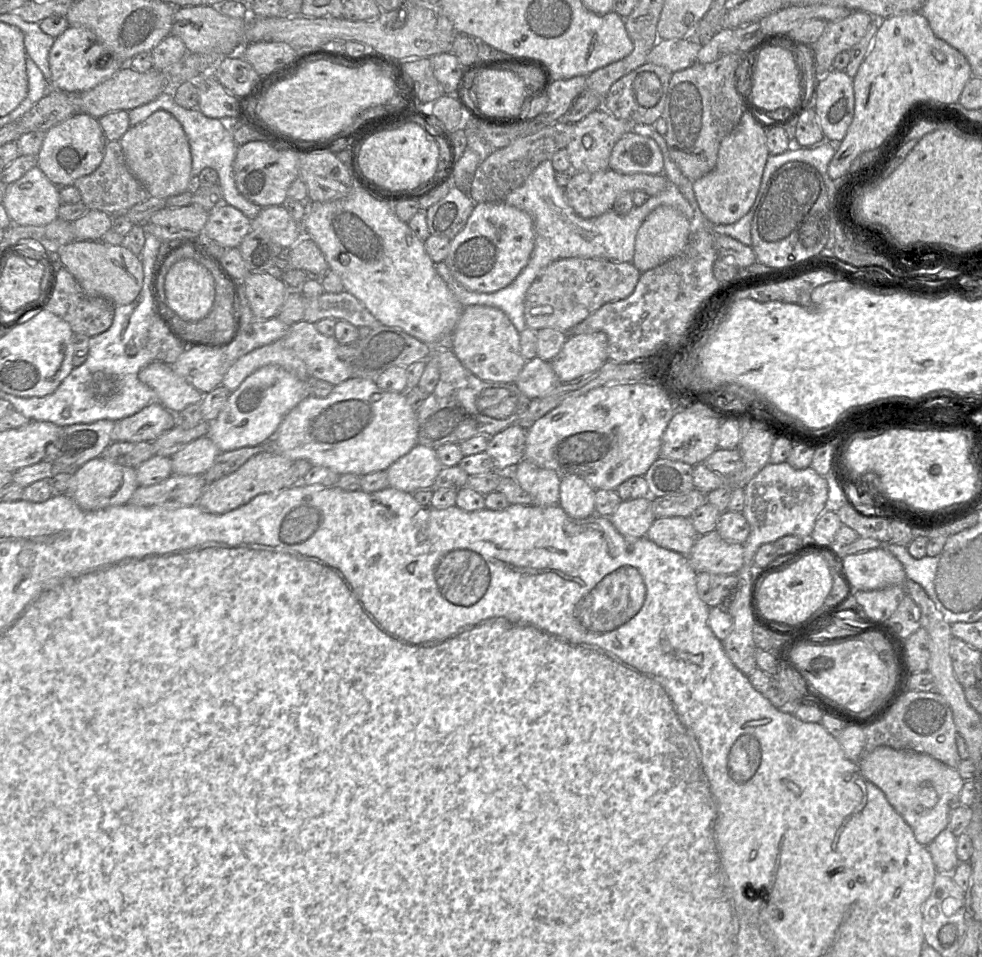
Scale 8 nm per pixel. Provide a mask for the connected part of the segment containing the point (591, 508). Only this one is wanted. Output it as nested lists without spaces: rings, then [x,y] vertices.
[[[576,475],[561,476],[558,505],[577,519],[595,514],[595,489]]]

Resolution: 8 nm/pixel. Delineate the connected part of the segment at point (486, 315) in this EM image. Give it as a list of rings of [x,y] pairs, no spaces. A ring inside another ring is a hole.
[[[470,305],[464,308],[452,338],[452,351],[474,375],[484,381],[515,383],[526,359],[520,351],[520,333],[500,309]]]

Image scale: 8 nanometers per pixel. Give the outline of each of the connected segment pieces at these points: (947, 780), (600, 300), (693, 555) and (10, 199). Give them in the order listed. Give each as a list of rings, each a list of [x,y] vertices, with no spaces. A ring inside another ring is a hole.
[[[880,745],[858,761],[861,773],[880,788],[888,802],[912,828],[916,840],[926,846],[947,827],[950,812],[958,804],[964,779],[957,768],[926,754]]]
[[[579,257],[556,260],[541,272],[526,293],[526,326],[536,330],[554,328],[568,333],[604,304],[630,296],[640,275],[641,272],[629,262]]]
[[[714,530],[698,536],[687,558],[697,573],[735,574],[743,565],[744,547],[727,542]]]
[[[36,166],[6,187],[2,201],[12,225],[43,226],[58,218],[59,187]]]

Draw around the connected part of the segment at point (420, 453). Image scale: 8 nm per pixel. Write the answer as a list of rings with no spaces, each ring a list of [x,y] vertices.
[[[417,444],[388,467],[386,473],[390,487],[413,494],[419,489],[433,488],[441,469],[436,450]]]

